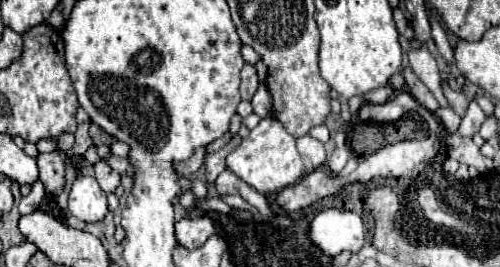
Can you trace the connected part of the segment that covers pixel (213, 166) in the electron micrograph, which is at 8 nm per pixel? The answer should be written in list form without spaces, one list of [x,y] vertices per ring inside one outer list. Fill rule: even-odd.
[[[233,137],[223,149],[219,149],[219,151],[213,153],[213,155],[207,155],[207,159],[205,159],[205,167],[207,167],[207,183],[215,183],[217,175],[219,175],[221,171],[227,169],[225,157],[239,145],[239,141],[241,141],[241,137]]]

